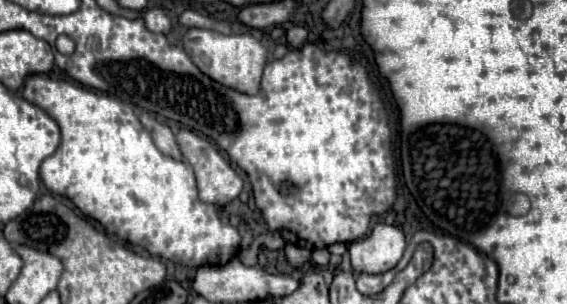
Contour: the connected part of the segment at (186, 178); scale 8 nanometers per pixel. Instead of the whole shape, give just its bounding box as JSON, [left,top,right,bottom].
[22,74,240,266]

